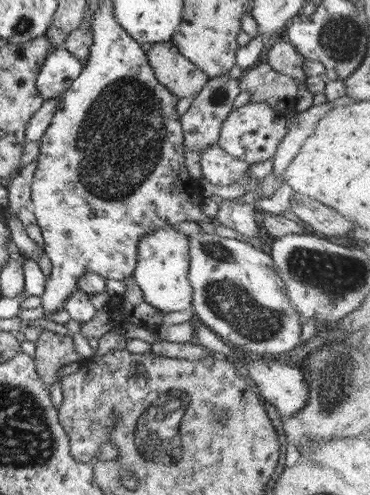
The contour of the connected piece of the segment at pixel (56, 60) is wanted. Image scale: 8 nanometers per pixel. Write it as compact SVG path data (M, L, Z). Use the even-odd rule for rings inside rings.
M62 47L52 49L36 75L34 86L43 99L60 96L80 74L83 63Z

